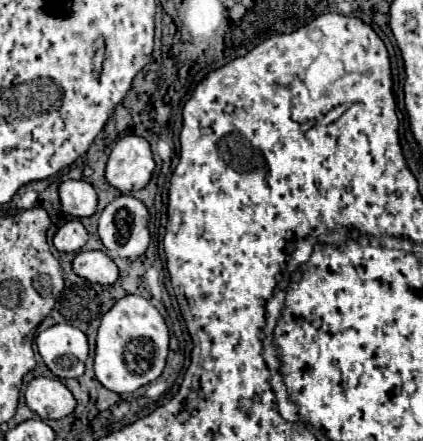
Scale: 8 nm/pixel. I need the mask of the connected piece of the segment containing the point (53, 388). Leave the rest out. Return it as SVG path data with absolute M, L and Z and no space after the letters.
M33 378L25 390L25 400L27 406L43 420L57 420L75 410L75 398L71 390L55 378Z

